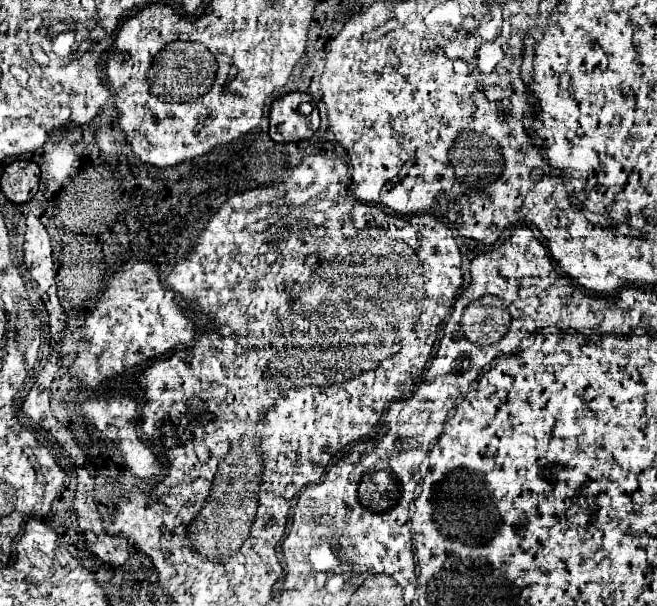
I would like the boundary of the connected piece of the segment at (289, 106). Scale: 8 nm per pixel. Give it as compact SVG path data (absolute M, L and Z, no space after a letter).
M300 91L274 99L270 111L270 137L274 141L290 143L310 139L314 135L320 125L320 117L316 109L310 115L300 115L298 105L304 101L310 101L310 95Z

